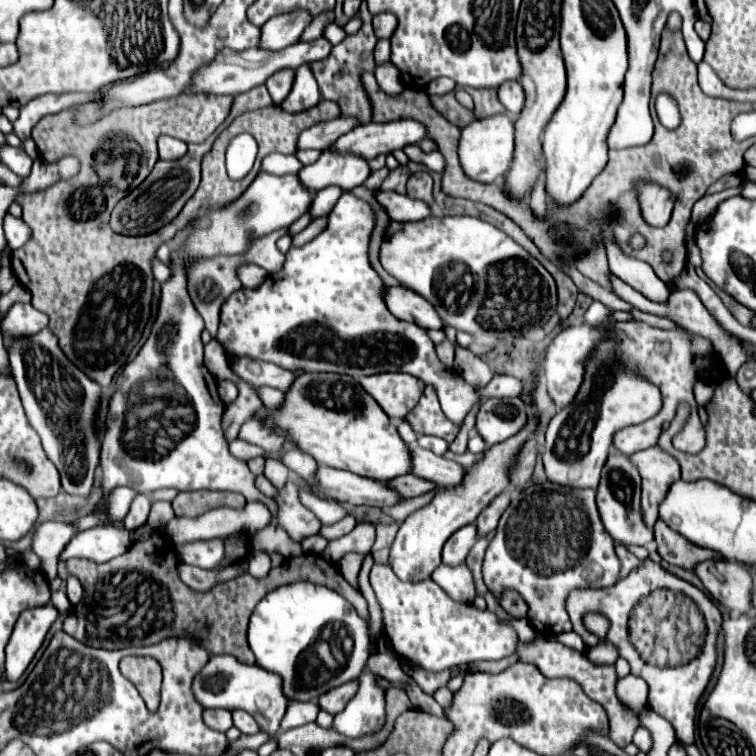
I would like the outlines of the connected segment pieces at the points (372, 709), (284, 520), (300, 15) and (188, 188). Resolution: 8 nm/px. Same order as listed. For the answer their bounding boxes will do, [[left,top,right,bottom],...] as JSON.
[[334,672,384,738],[278,480,322,542],[260,12,312,50],[110,134,216,236]]

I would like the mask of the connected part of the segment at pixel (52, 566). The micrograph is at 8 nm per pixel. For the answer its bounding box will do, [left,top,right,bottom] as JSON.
[32,521,74,580]

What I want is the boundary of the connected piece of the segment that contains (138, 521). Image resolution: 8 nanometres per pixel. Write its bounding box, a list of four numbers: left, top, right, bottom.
[124,494,150,530]

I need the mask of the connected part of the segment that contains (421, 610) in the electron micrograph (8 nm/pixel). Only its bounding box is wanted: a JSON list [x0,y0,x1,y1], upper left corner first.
[370,564,518,672]

